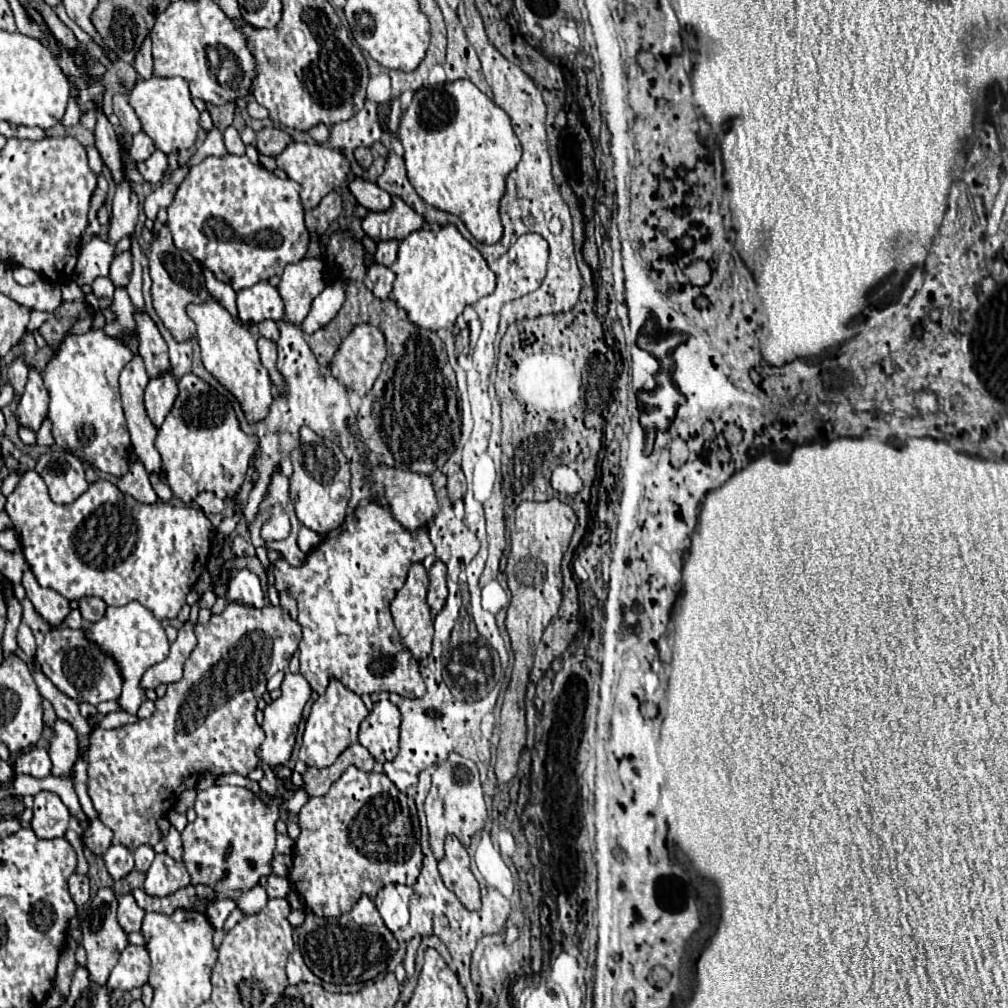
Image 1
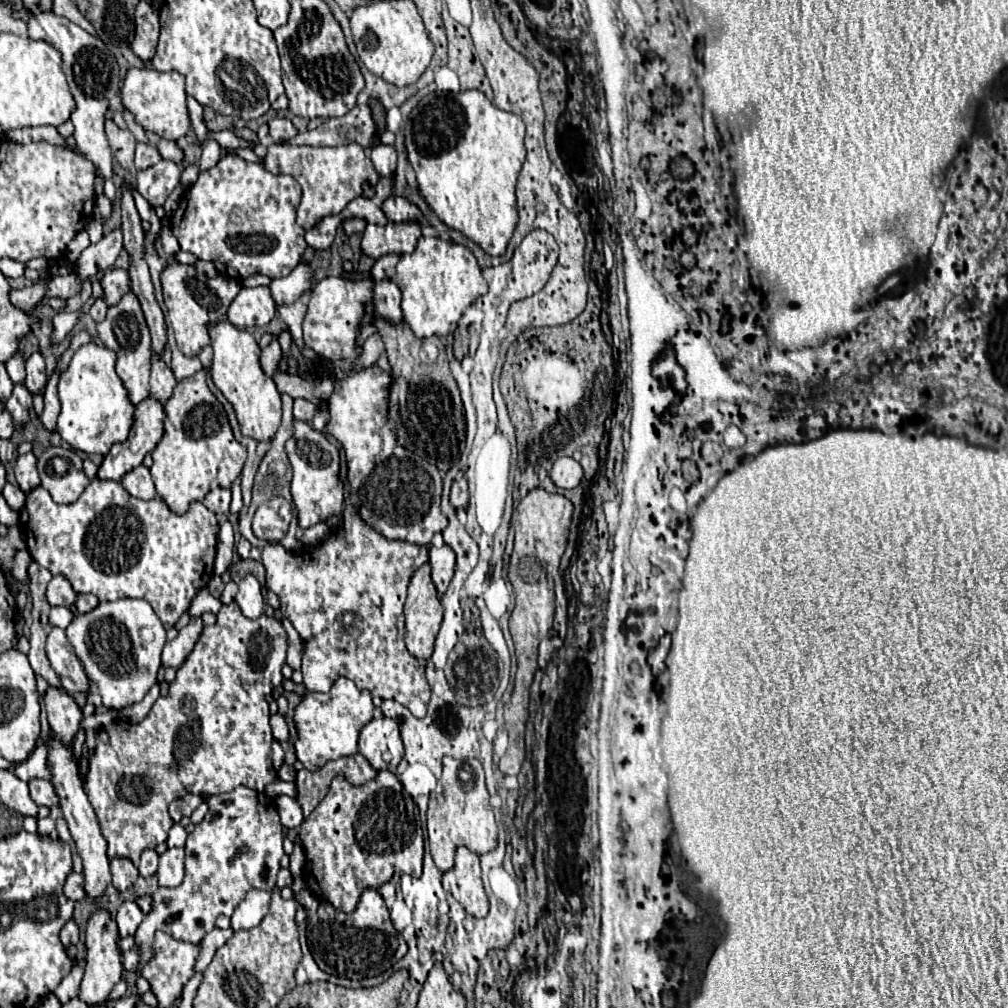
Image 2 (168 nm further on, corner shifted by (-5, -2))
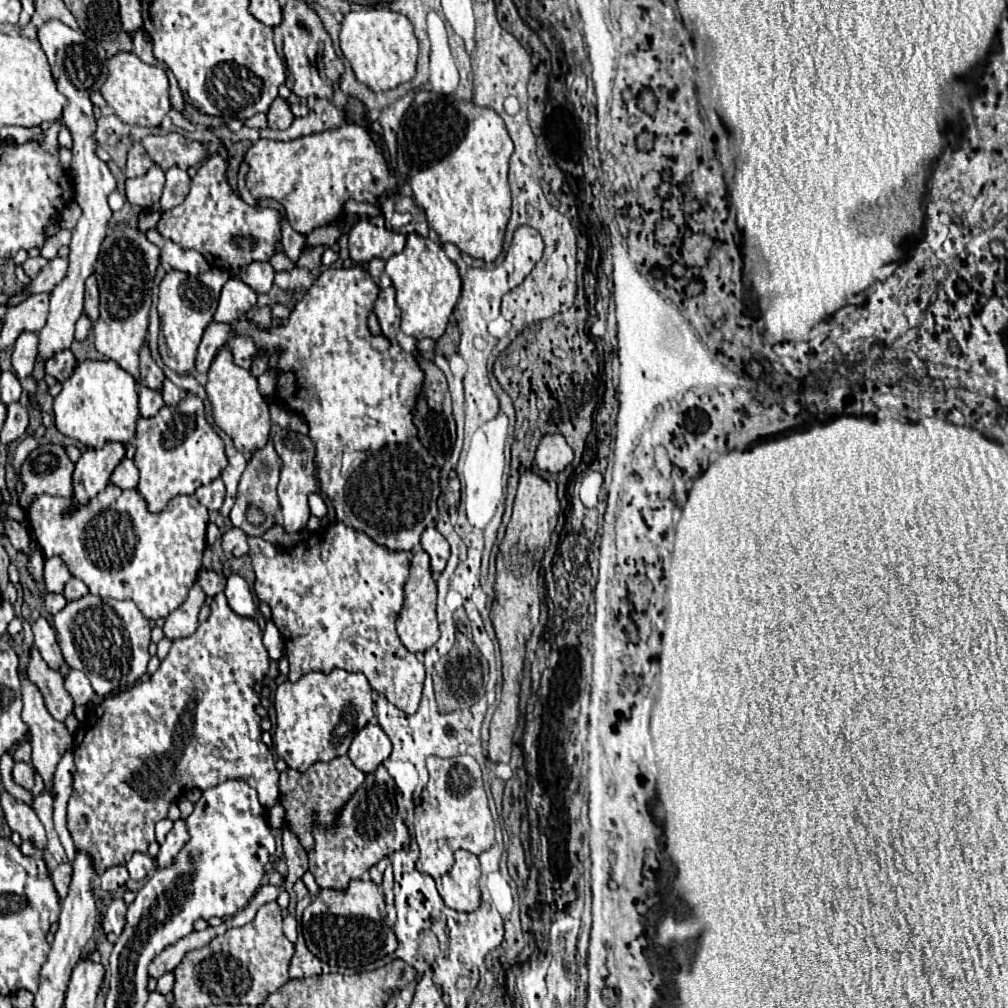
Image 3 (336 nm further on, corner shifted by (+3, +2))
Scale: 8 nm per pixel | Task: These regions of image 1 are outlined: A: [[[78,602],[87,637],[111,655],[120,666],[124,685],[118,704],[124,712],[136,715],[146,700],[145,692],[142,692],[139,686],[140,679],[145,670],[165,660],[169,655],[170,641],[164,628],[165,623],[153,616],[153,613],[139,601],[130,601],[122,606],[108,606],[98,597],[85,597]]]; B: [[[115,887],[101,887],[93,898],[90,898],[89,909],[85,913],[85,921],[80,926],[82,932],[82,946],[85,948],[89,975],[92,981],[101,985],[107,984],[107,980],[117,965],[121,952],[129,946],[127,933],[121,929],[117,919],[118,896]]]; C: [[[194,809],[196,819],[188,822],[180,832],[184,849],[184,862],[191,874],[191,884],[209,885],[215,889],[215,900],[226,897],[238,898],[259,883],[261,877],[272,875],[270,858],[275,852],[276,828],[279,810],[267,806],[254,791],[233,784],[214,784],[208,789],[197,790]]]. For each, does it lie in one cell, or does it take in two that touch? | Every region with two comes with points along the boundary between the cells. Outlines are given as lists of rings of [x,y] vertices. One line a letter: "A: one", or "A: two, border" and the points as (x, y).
A: two, border (108, 606), (101, 618), (85, 625)
B: one
C: one

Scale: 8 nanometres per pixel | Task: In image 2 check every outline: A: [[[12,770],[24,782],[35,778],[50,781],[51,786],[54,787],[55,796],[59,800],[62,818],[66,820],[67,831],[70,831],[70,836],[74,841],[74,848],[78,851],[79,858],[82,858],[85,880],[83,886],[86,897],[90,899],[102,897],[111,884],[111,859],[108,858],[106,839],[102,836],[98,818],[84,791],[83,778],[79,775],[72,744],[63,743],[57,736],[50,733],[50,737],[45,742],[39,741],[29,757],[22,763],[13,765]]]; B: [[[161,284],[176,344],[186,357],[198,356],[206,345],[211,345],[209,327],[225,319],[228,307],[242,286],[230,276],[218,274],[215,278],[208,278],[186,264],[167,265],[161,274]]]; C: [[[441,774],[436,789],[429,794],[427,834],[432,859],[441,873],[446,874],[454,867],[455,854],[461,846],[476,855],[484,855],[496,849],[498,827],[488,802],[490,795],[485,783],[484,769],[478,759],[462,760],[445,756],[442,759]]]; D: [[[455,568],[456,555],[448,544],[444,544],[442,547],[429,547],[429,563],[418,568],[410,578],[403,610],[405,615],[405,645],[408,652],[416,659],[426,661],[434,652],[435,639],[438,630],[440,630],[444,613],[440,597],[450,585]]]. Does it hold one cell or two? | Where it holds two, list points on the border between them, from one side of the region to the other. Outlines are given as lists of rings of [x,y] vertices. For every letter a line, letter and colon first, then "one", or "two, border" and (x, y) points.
A: two, border (44, 742), (46, 761), (49, 780)
B: one
C: one
D: two, border (429, 563), (430, 578), (440, 596)

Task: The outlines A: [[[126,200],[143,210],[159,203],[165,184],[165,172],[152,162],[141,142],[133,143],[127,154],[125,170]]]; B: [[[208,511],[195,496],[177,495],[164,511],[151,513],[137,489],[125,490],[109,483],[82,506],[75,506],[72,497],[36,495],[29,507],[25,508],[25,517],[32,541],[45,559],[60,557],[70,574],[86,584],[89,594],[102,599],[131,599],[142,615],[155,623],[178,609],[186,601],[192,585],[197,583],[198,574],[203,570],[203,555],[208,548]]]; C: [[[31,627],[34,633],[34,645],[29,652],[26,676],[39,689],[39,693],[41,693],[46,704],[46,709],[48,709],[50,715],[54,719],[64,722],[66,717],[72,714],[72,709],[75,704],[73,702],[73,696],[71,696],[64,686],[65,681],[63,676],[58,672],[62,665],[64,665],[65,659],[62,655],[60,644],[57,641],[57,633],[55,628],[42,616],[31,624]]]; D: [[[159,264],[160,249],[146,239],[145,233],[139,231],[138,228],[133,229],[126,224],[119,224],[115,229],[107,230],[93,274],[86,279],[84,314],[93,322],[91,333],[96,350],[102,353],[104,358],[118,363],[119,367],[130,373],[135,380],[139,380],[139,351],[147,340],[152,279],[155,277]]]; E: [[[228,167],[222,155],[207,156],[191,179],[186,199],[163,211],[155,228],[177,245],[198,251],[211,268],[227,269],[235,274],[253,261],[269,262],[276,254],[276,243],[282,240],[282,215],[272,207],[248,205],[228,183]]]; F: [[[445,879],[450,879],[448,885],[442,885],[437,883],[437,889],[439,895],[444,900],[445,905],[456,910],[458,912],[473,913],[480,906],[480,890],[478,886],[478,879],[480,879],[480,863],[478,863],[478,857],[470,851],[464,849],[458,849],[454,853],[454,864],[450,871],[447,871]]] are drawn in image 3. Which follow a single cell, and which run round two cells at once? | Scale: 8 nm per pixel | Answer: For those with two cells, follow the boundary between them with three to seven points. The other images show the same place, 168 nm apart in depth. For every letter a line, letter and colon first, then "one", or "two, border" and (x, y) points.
A: two, border (154, 164), (143, 174), (127, 178)
B: one
C: two, border (33, 648), (39, 652), (41, 658), (52, 669), (57, 671)
D: two, border (92, 274), (95, 276), (99, 295), (98, 316), (93, 322)
E: one
F: one

